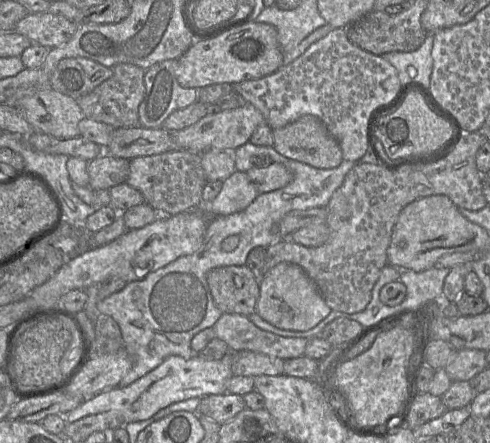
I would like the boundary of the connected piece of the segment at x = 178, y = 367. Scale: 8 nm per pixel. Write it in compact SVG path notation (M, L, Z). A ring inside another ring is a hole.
M228 352L219 360L205 360L198 354L188 360L171 355L155 369L126 387L114 387L86 399L80 406L64 417L65 425L83 417L107 411L118 411L125 423L146 420L159 410L183 400L204 397L211 394L224 394L226 381L233 376L231 371L232 355Z

